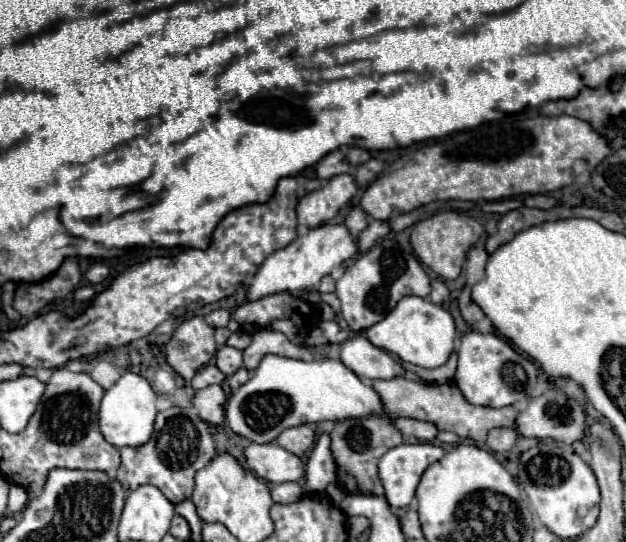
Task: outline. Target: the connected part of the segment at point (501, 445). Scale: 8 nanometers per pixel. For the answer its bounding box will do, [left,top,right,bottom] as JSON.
[486,428,518,452]

